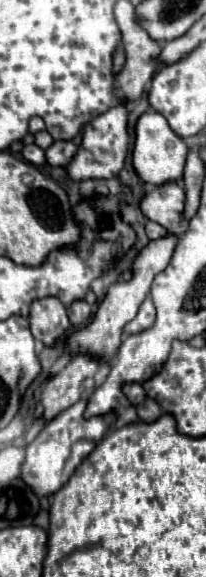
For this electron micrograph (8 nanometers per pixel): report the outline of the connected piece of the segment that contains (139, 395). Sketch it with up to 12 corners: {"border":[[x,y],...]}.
{"border":[[139,383],[127,385],[127,395],[135,405],[145,401],[145,391]]}

